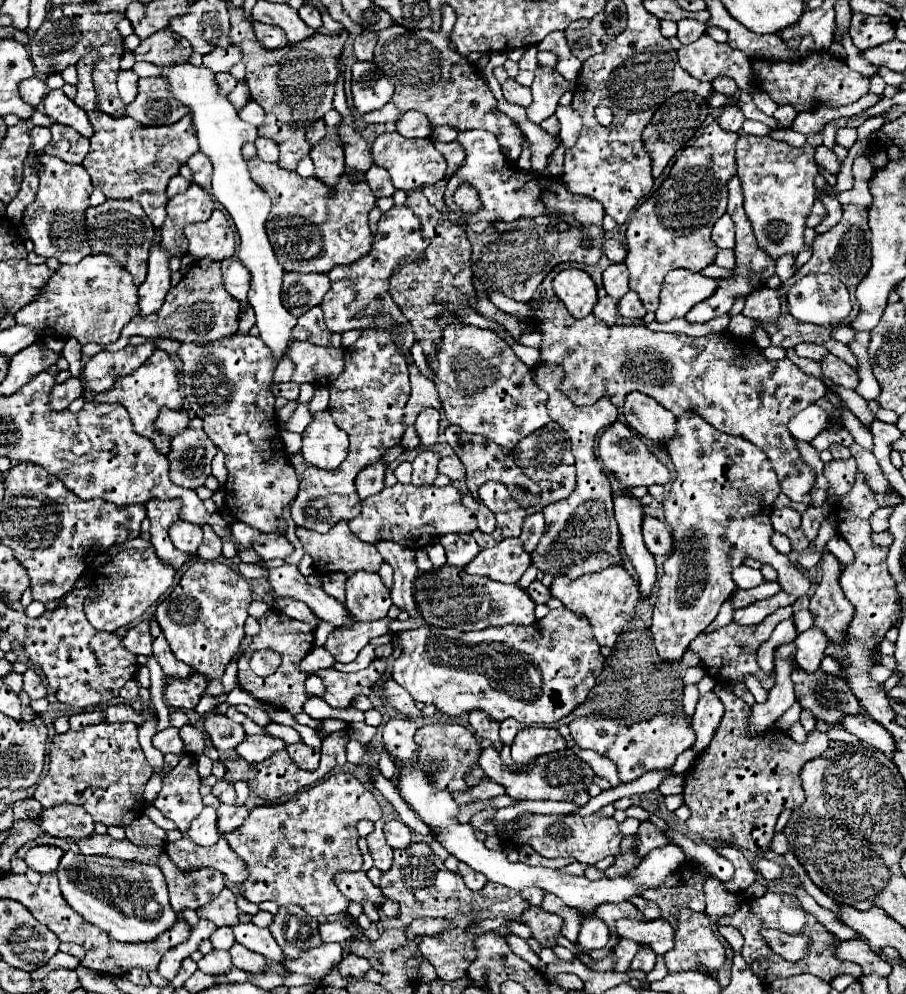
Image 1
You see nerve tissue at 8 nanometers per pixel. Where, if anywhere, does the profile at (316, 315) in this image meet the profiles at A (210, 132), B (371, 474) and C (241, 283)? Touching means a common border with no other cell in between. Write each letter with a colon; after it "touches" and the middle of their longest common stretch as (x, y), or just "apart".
A: touches (293, 328)
B: apart
C: apart

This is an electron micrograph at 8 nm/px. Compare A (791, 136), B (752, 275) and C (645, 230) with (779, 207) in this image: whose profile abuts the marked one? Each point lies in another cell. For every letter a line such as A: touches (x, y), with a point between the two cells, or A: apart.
A: touches (786, 142)
B: touches (750, 222)
C: touches (735, 156)

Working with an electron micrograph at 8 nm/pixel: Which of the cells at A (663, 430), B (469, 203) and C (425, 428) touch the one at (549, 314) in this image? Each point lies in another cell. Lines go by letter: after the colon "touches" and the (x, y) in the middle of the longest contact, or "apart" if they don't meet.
A: touches (651, 398)
B: apart
C: apart

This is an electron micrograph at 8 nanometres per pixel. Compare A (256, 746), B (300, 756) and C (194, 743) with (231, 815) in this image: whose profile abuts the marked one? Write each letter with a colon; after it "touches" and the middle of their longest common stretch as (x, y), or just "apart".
A: apart
B: apart
C: apart

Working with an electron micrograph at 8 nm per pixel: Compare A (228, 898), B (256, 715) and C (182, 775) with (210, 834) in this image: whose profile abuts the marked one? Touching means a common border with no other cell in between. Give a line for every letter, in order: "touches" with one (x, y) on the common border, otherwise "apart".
A: apart
B: apart
C: touches (193, 819)

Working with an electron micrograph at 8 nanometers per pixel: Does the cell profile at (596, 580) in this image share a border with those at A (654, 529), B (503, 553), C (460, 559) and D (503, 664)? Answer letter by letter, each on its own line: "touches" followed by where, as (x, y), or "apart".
A: apart
B: apart
C: apart
D: touches (588, 621)

